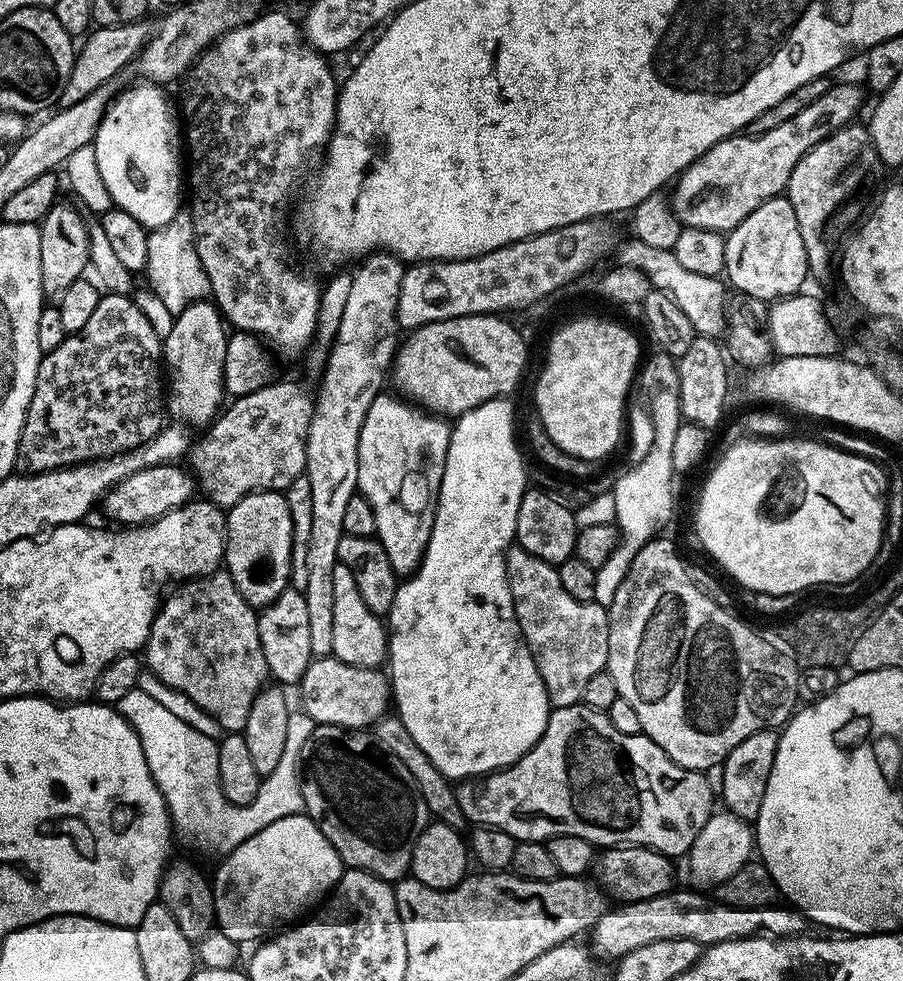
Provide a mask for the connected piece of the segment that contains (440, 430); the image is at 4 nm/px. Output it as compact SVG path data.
M381 394L376 396L370 410L366 410L366 422L362 422L362 434L358 438L358 482L356 486L359 495L364 496L370 502L370 506L374 506L375 537L382 542L382 546L386 550L386 558L390 558L390 566L396 571L397 577L407 578L419 568L426 546L430 542L430 534L436 517L436 503L440 497L440 487L442 486L442 474L446 470L446 454L452 437L452 424L439 414L433 414L407 399L401 398L399 395L391 395Z

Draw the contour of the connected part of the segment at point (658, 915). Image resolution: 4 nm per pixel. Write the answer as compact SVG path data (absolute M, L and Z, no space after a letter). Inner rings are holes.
M673 890L654 898L621 903L618 906L621 908L616 908L613 912L612 909L606 910L590 932L592 955L600 962L615 962L630 950L638 950L638 946L650 946L650 942L666 942L669 938L690 938L707 946L727 940L741 940L747 936L798 936L805 931L804 913L791 906L739 908L724 904L703 891L695 891Z

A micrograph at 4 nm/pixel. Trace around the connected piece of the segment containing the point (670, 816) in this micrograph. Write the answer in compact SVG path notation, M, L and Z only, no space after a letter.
M583 702L552 708L542 738L521 760L510 768L488 773L482 783L461 783L456 788L456 797L465 821L501 828L517 842L544 842L549 839L547 836L576 836L577 841L589 840L597 846L653 848L669 858L683 857L692 849L698 830L706 826L714 811L714 795L705 773L678 766L649 736L631 736L614 730L607 714L587 708Z

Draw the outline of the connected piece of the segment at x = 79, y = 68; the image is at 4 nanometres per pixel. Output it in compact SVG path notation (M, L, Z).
M147 19L138 22L130 22L126 26L106 26L105 28L96 26L83 37L76 53L76 60L70 70L70 78L66 78L66 86L62 90L58 101L60 108L74 106L82 98L94 94L100 88L111 85L111 80L123 70L131 65L136 57L146 46L148 37L152 35L154 28Z

